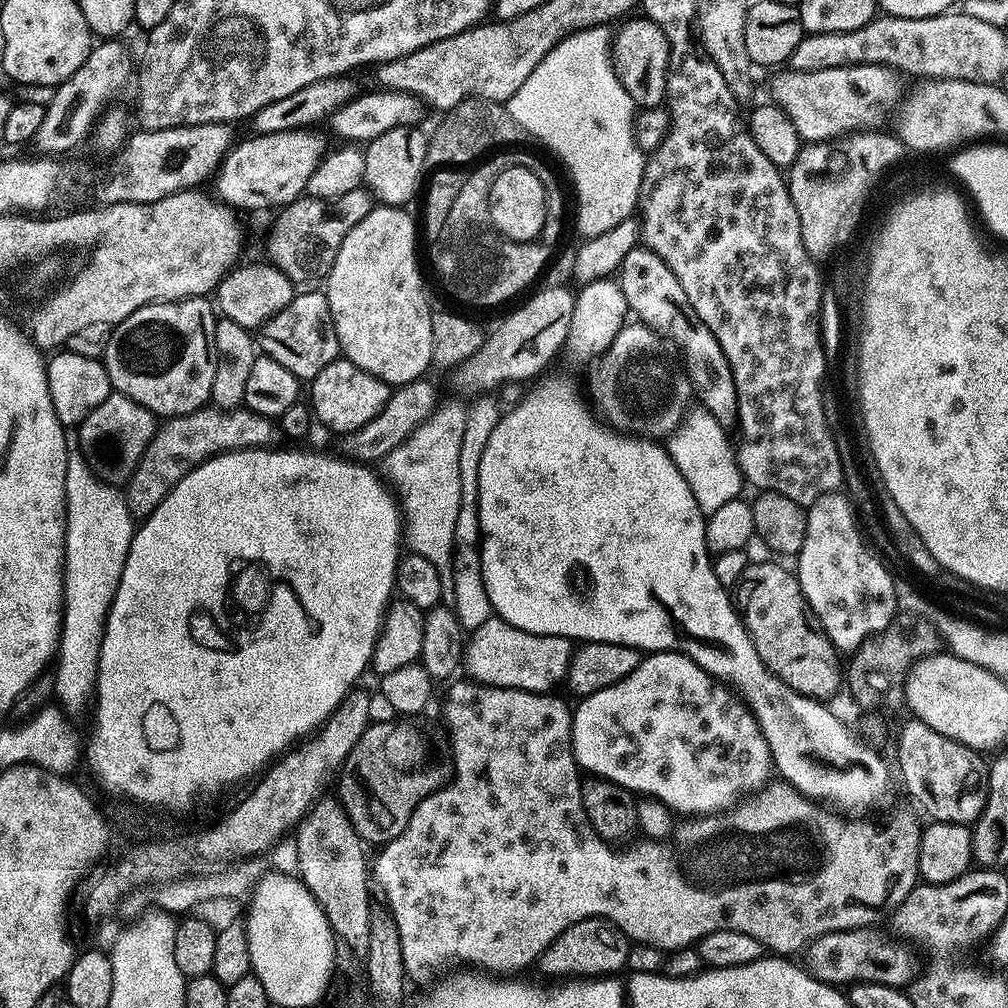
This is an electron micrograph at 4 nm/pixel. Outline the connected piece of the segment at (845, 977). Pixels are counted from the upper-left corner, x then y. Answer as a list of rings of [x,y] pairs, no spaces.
[[[869,926],[819,936],[806,949],[807,971],[822,983],[833,986],[847,986],[857,980],[870,980],[895,988],[907,989],[921,971],[920,964],[912,953],[913,945],[897,938],[891,931],[883,932],[882,929],[883,927],[880,926]]]

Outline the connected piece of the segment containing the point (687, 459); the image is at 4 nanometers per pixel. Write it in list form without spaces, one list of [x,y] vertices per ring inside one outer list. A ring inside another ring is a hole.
[[[694,410],[666,442],[674,466],[678,466],[682,478],[686,478],[690,494],[694,494],[694,502],[698,502],[705,514],[711,514],[721,506],[726,506],[726,502],[737,499],[741,495],[740,487],[746,484],[736,462],[736,448],[733,441],[732,444],[728,441],[728,436],[729,433],[720,425],[718,418],[706,411]]]

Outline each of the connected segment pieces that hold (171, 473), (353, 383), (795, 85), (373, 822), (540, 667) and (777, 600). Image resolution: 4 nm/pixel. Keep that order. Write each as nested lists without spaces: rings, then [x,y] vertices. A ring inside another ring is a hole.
[[[205,406],[185,416],[165,419],[156,429],[156,434],[146,454],[140,460],[132,479],[126,485],[126,499],[129,508],[137,517],[143,518],[153,512],[170,494],[172,487],[190,470],[194,470],[211,456],[223,452],[234,452],[237,448],[263,448],[271,445],[274,424],[269,417],[249,412],[241,406],[235,410],[225,410],[215,406]]]
[[[346,359],[335,360],[310,381],[312,400],[310,407],[313,417],[320,420],[332,432],[351,434],[358,431],[370,418],[378,418],[378,414],[386,406],[386,402],[393,394],[393,389],[386,382],[374,378],[374,374],[366,374],[354,362]]]
[[[855,64],[830,70],[814,70],[813,72],[793,72],[784,70],[776,80],[775,103],[784,108],[794,122],[801,141],[827,142],[839,140],[849,134],[874,132],[885,127],[888,115],[901,107],[904,96],[904,84],[900,81],[901,73],[885,64]]]
[[[404,718],[370,723],[338,773],[338,803],[360,839],[369,845],[383,846],[398,838],[418,805],[449,779],[449,769],[432,760],[419,730],[412,724]]]
[[[493,618],[471,633],[466,644],[466,672],[468,668],[467,675],[480,684],[548,694],[559,680],[561,683],[567,677],[573,657],[573,641],[564,636],[535,636]]]
[[[749,563],[744,579],[734,589],[734,603],[744,627],[748,629],[749,638],[754,642],[754,650],[758,650],[758,658],[783,684],[801,692],[803,696],[810,696],[821,702],[827,701],[827,696],[834,695],[842,688],[842,664],[840,668],[838,649],[830,642],[823,626],[806,602],[795,571],[788,569],[787,572],[780,564]]]

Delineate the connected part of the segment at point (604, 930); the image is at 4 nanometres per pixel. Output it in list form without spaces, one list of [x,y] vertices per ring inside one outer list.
[[[589,918],[570,926],[541,954],[538,969],[544,976],[576,976],[572,978],[608,978],[628,962],[630,941],[609,920]]]

